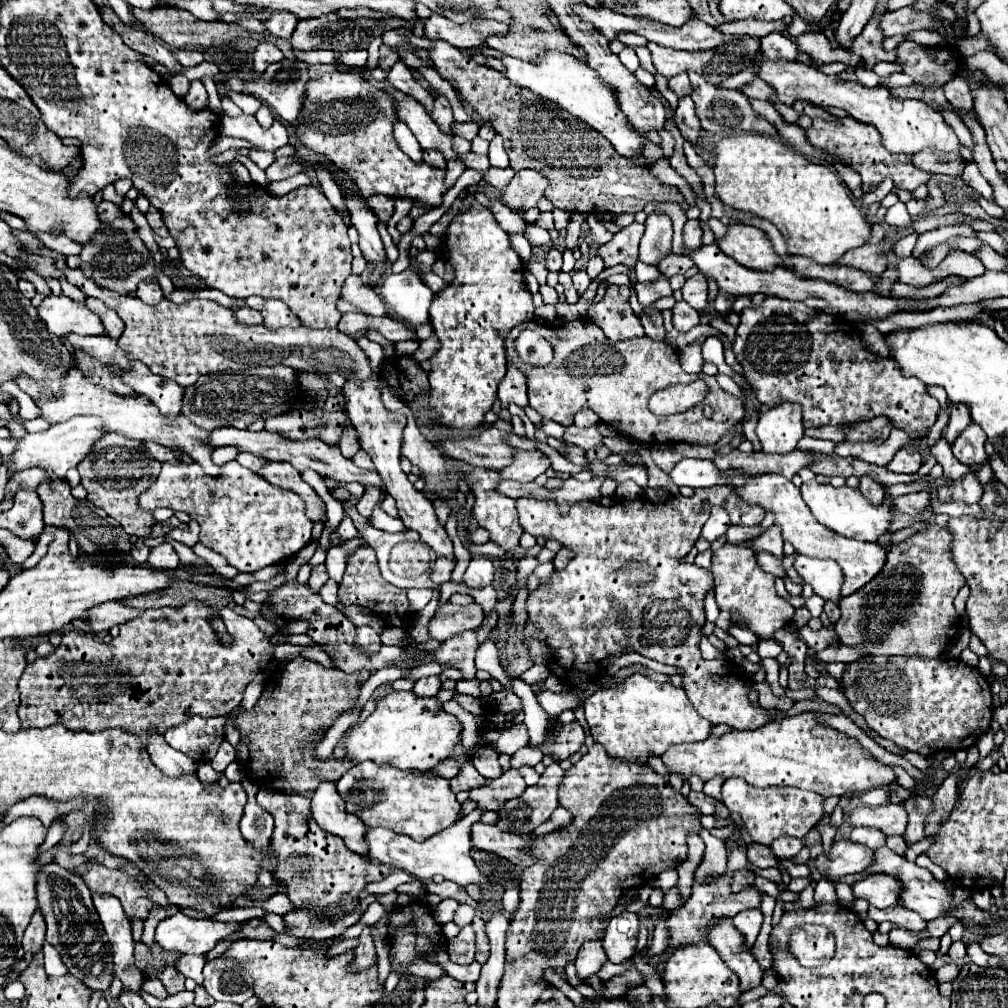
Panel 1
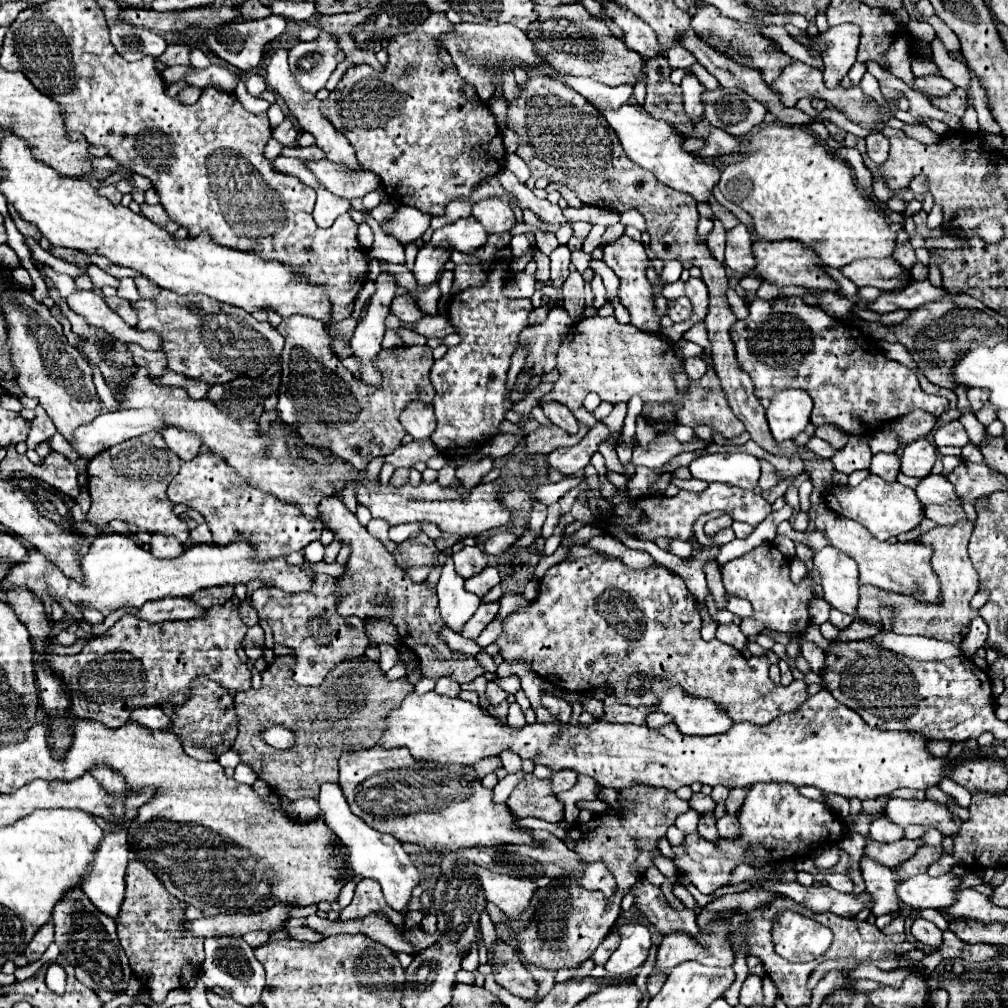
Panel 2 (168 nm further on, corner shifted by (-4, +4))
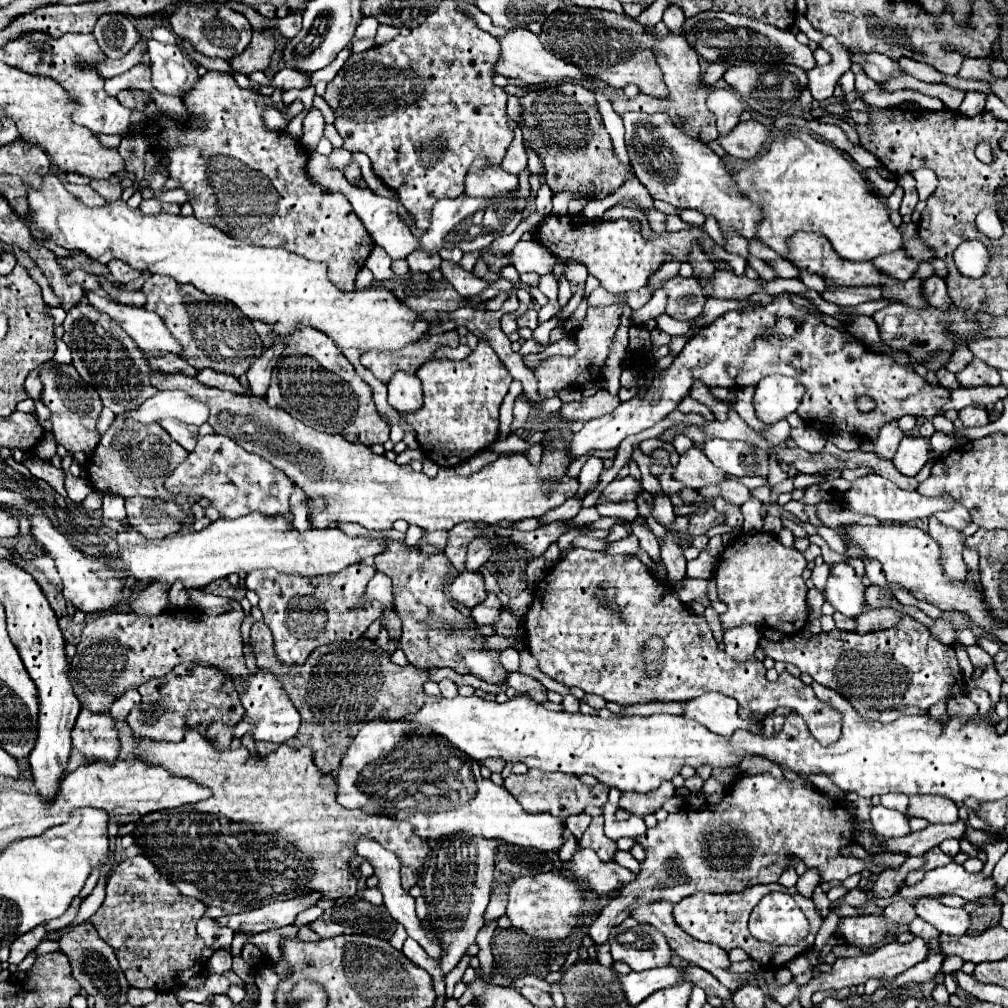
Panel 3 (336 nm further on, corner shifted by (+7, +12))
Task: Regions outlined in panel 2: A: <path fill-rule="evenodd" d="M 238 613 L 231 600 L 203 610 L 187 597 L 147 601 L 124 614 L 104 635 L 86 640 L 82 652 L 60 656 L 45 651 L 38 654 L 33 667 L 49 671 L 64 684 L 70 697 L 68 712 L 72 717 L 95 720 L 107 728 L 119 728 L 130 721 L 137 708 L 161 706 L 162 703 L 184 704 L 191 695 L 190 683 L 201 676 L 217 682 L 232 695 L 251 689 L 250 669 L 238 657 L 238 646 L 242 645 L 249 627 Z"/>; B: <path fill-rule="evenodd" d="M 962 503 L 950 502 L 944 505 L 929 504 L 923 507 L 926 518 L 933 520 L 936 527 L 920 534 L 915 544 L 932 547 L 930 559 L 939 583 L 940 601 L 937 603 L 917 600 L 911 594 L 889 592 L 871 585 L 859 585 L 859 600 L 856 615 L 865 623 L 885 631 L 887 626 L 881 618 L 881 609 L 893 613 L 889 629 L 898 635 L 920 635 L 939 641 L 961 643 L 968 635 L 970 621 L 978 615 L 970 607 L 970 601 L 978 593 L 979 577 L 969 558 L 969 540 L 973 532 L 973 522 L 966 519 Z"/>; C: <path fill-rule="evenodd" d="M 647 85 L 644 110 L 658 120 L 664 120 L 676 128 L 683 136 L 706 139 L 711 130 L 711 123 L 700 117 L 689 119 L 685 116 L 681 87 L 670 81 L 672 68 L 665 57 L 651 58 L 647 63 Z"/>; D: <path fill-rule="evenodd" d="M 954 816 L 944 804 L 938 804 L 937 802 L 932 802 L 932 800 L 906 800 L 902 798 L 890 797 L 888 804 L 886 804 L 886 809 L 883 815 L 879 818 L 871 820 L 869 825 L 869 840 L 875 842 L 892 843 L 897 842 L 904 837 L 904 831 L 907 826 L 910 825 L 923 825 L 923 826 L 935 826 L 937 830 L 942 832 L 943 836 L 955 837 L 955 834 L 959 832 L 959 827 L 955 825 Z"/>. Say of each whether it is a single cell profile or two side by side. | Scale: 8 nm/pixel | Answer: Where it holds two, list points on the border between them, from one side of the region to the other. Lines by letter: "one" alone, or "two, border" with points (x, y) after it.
A: two, border (202, 610), (197, 616), (191, 618), (159, 621), (147, 621), (131, 612)
B: two, border (965, 519), (957, 520), (951, 524), (936, 525)
C: one
D: two, border (882, 815), (885, 815), (897, 826), (904, 829)

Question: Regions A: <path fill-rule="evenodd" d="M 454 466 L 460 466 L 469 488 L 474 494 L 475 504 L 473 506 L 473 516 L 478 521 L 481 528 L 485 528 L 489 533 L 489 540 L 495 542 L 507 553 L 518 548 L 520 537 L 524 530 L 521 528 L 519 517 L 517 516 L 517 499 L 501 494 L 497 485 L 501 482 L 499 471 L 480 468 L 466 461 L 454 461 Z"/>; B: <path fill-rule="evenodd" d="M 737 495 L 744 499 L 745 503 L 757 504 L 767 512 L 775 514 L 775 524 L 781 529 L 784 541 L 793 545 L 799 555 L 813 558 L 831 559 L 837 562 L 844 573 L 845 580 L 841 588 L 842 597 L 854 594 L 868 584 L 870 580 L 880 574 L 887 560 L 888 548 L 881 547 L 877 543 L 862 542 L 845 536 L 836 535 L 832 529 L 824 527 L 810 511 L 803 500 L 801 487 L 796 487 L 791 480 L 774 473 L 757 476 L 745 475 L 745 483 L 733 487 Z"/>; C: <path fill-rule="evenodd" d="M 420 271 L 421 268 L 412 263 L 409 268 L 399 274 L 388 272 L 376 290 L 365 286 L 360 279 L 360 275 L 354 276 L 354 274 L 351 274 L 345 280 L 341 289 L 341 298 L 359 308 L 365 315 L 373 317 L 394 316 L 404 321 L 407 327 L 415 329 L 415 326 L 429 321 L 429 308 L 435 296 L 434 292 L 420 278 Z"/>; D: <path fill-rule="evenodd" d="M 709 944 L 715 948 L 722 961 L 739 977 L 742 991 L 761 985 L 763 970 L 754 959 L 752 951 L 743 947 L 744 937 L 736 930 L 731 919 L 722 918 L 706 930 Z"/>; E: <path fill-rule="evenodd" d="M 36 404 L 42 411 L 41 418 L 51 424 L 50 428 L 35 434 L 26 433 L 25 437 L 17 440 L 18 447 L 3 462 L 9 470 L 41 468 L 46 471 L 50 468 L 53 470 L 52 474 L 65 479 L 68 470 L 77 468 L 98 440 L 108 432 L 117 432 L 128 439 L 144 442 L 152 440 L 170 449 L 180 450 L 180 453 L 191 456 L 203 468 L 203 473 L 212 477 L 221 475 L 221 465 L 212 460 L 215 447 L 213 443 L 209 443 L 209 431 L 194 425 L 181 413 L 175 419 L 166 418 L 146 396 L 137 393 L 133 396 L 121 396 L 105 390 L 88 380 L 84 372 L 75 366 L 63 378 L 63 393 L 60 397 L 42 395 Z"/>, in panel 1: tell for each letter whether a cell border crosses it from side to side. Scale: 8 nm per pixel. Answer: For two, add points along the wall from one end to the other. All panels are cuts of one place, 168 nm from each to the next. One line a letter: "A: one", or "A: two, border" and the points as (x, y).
A: one
B: one
C: two, border (376, 290), (383, 303), (392, 315)
D: one
E: two, border (51, 425), (83, 414), (98, 418), (102, 427), (107, 432)

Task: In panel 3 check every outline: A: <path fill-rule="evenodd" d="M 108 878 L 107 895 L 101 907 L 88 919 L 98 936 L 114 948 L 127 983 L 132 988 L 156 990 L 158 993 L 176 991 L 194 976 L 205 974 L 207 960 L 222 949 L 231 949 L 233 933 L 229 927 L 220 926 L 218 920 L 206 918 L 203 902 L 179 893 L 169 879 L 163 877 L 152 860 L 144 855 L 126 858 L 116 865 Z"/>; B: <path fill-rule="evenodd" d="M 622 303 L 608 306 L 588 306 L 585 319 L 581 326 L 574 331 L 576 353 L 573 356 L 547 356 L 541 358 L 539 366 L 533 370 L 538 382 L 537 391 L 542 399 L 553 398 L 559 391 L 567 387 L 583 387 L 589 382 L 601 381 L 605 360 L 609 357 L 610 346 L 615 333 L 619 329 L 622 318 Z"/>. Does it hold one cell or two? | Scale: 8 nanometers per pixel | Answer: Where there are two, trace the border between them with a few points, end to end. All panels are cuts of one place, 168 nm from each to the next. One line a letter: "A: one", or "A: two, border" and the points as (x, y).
A: two, border (203, 916), (196, 923), (196, 933), (216, 951)
B: one

